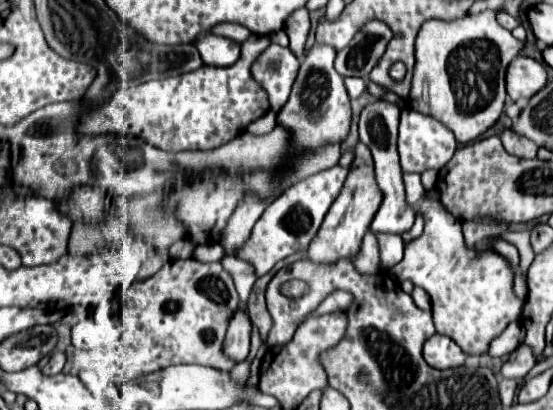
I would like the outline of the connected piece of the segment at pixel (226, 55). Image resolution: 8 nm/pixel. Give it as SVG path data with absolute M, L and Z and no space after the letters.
M202 33L200 37L196 37L194 45L200 51L200 57L206 65L228 67L240 57L240 45L222 35Z

